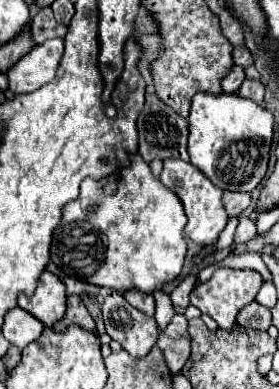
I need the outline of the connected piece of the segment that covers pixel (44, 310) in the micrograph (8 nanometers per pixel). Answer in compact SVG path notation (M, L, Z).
M43 271L33 295L19 295L19 307L37 317L45 327L53 327L67 309L65 285L59 275Z

